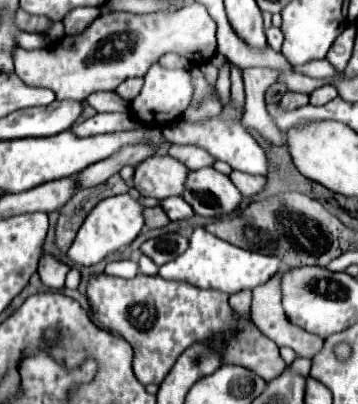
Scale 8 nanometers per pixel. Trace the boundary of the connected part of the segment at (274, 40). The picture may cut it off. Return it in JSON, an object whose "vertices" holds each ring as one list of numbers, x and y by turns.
{"vertices":[[270,27,270,29,266,29,266,37,268,37,268,45,274,51,280,51,280,47,282,47,282,31,278,27]]}

